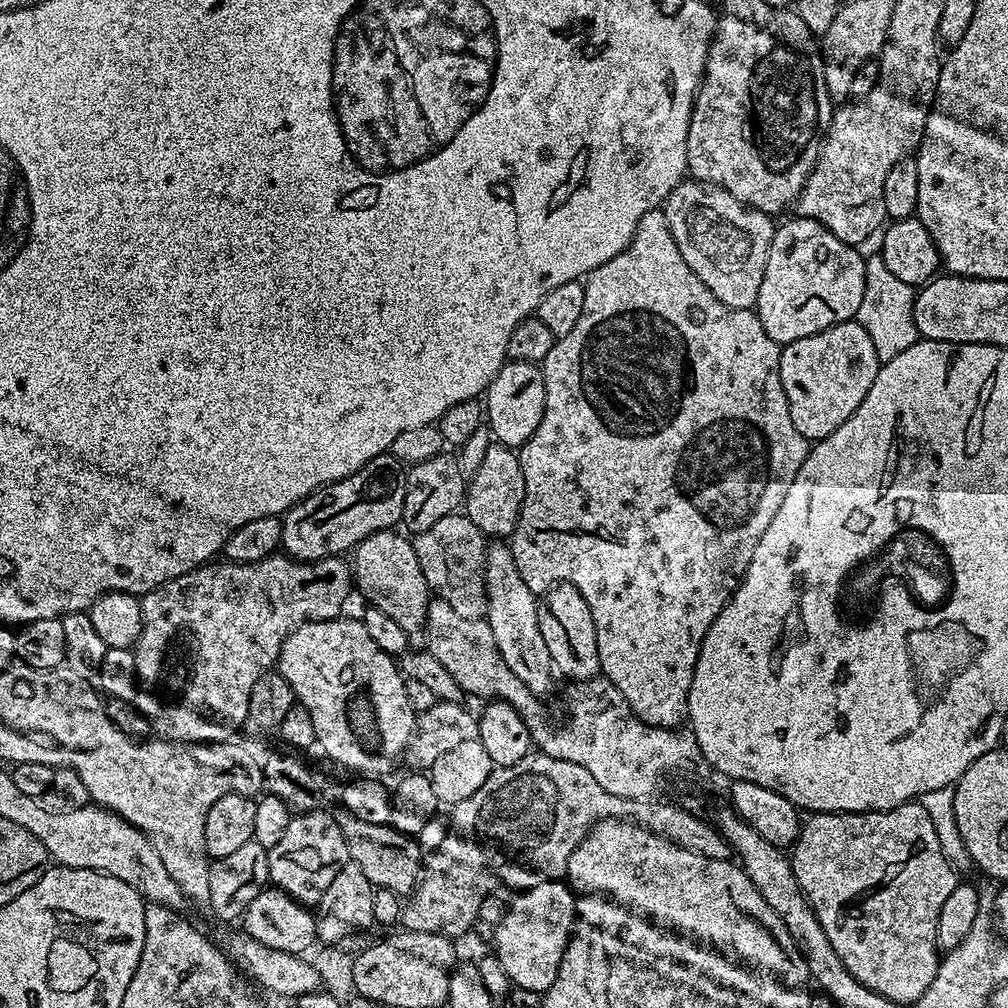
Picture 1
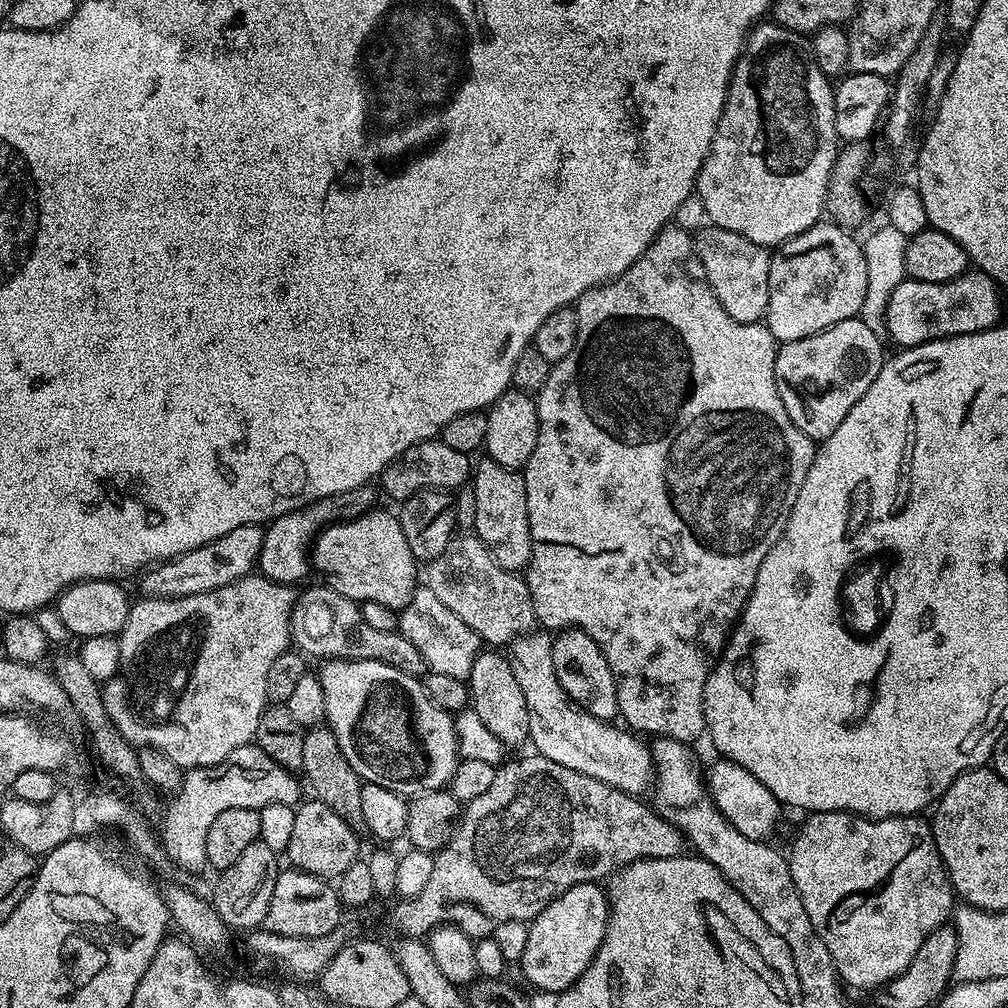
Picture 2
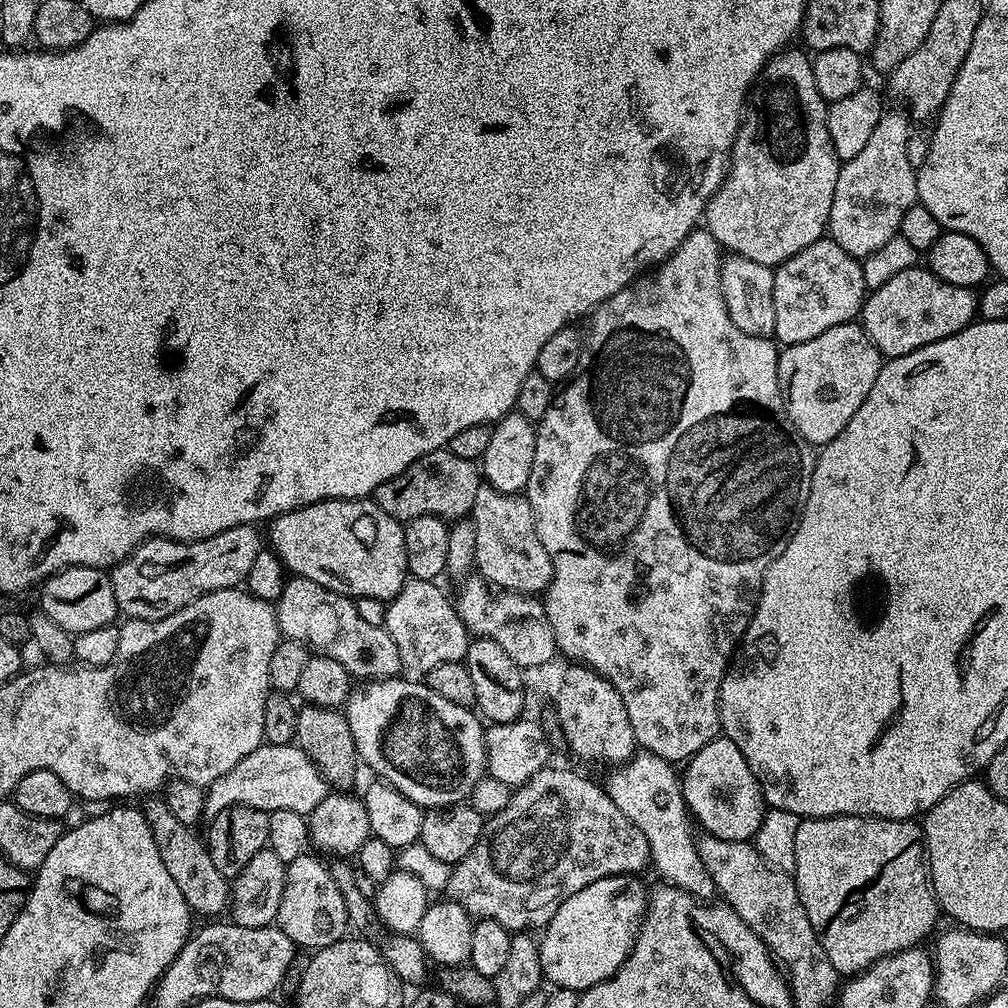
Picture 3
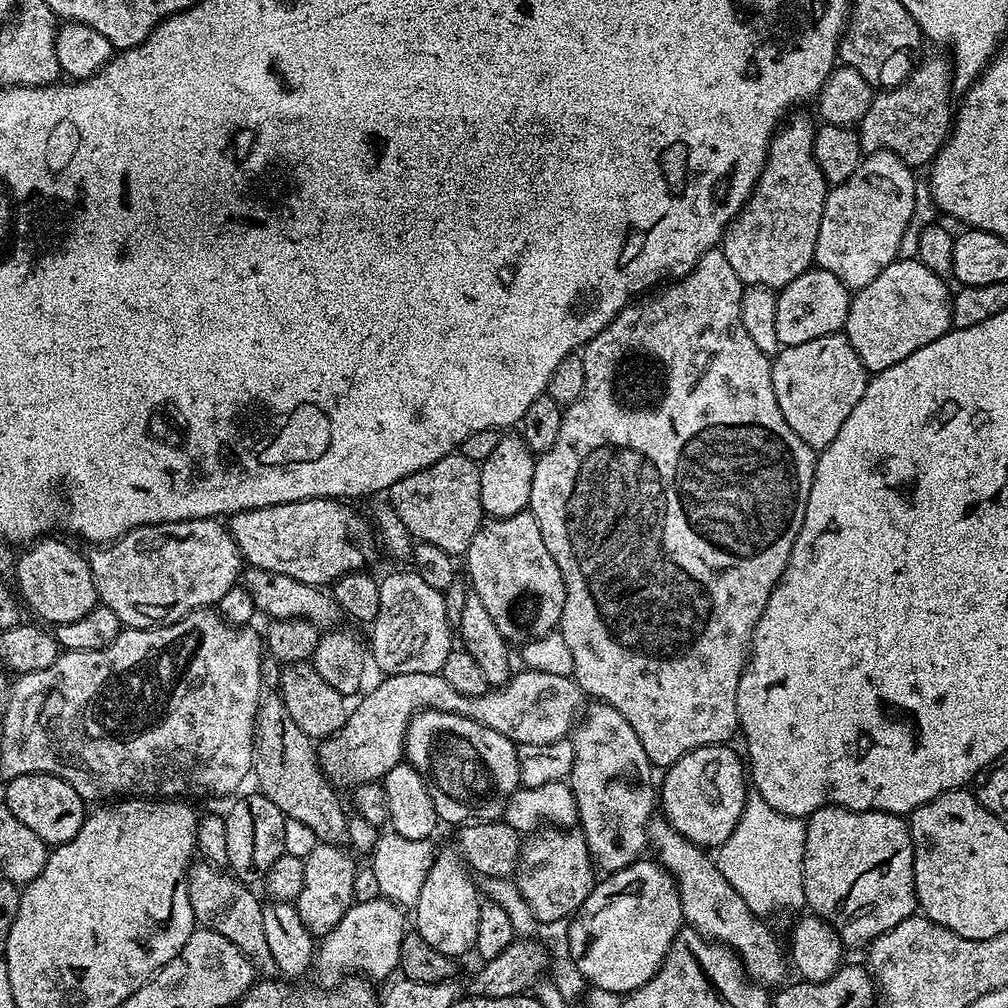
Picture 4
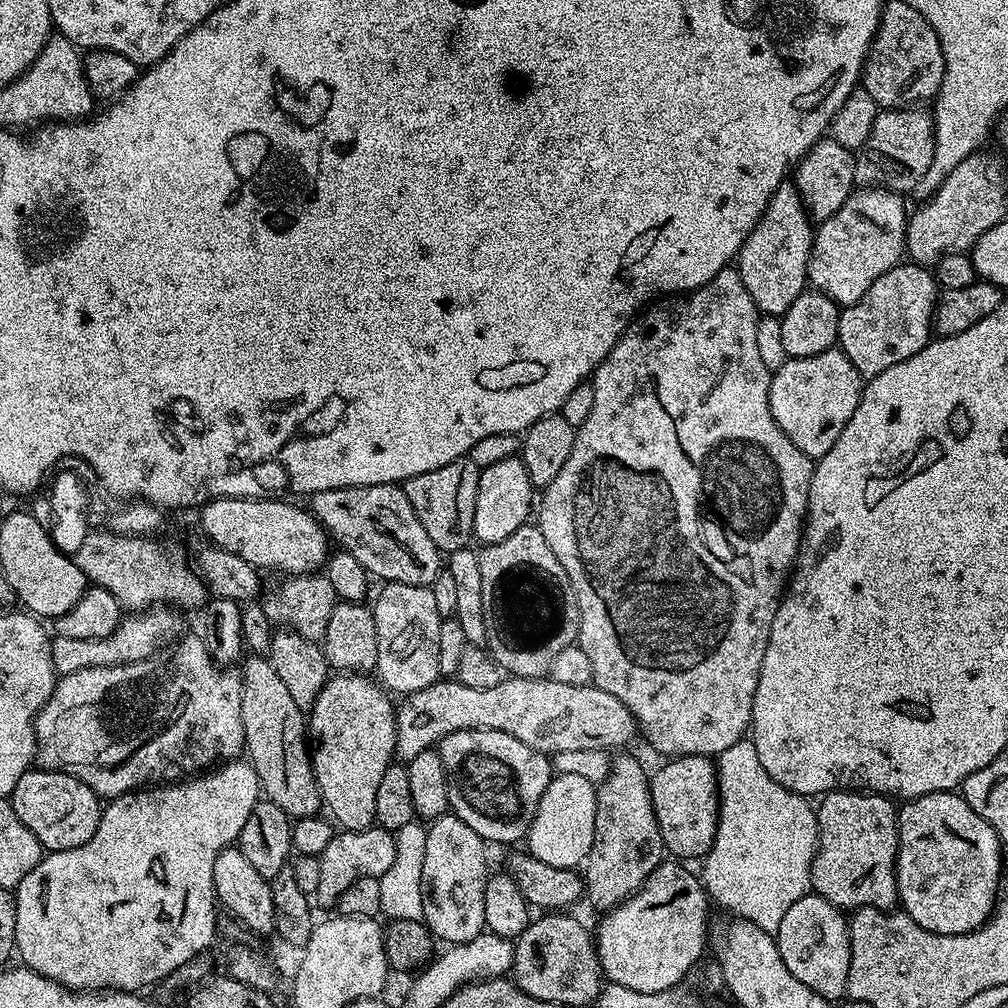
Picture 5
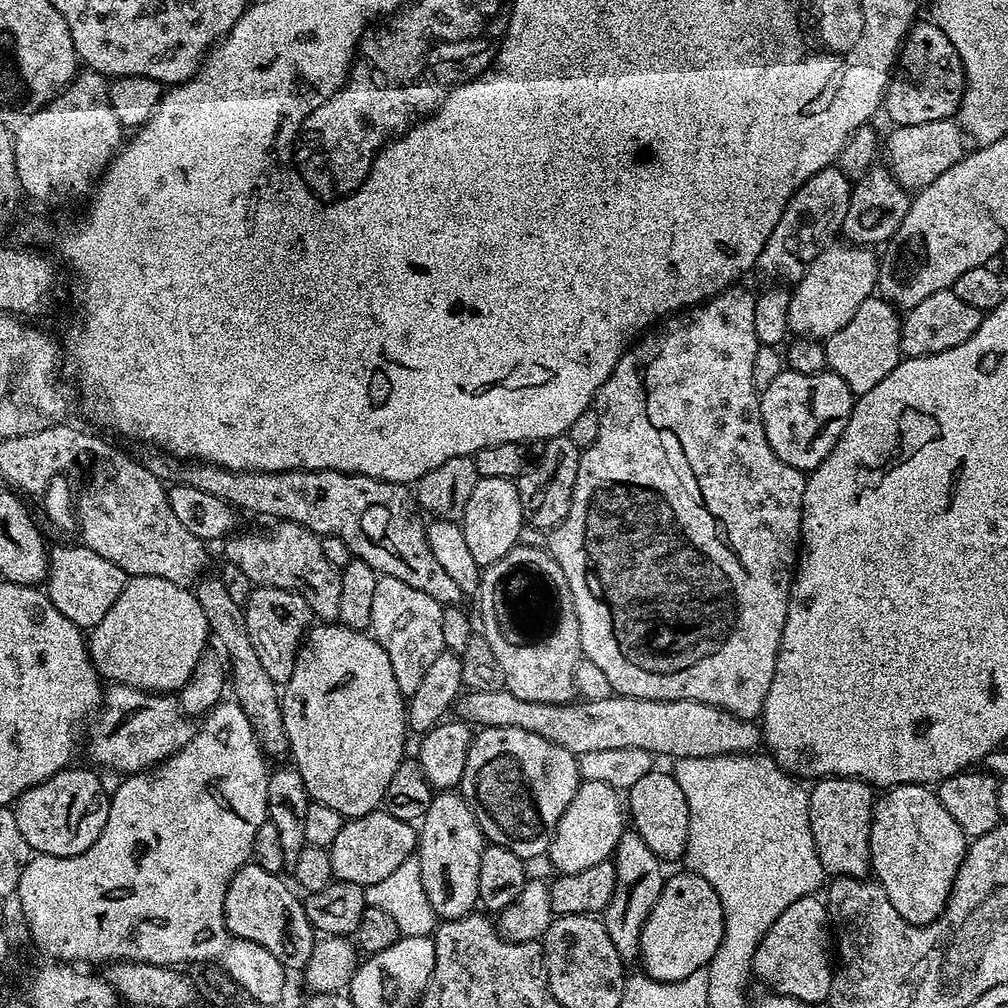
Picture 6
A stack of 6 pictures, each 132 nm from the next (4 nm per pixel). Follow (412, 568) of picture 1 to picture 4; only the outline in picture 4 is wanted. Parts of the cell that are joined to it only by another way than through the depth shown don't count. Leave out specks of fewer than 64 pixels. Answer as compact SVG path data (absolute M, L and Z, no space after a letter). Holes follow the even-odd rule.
M317 498L255 508L236 513L226 527L251 567L286 574L286 578L298 578L298 582L328 586L347 572L367 569L378 553L373 525L344 504L336 498Z

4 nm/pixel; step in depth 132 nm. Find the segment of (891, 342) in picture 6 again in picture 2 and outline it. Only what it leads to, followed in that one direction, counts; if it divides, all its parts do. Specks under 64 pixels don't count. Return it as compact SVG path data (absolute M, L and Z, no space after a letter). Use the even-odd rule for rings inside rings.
M969 270L946 282L918 282L905 278L898 290L890 294L890 302L886 306L884 327L887 339L905 349L931 340L943 340L945 336L961 336L995 328L1001 323L1000 295L1002 292L996 281L979 270Z

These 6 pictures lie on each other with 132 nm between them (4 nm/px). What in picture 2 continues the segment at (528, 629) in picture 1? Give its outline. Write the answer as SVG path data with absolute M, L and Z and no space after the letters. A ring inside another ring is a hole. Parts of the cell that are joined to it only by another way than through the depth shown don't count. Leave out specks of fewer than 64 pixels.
M529 630L516 637L510 645L510 659L514 678L518 678L518 686L526 697L526 710L530 714L528 740L535 751L541 756L550 758L550 762L558 762L558 766L566 766L566 770L578 770L578 774L586 774L598 782L606 782L612 788L617 788L629 794L640 794L644 787L649 787L654 776L652 754L647 743L643 744L639 735L615 728L615 723L594 718L586 709L578 707L562 690L558 682L558 674L554 670L554 654L552 653L553 637L544 630Z

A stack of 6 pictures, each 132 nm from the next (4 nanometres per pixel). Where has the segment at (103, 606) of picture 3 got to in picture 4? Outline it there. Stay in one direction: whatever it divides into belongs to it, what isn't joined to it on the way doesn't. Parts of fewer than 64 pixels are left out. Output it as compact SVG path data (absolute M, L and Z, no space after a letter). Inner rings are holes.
M41 538L17 555L14 581L27 611L29 608L34 615L41 616L36 618L48 626L74 622L82 618L82 614L90 614L90 610L98 604L94 578L85 553L75 552L70 545L52 539L56 538Z

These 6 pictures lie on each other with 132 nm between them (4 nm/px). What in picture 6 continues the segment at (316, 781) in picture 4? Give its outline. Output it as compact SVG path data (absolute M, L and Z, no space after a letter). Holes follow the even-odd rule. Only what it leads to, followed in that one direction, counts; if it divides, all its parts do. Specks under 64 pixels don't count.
M212 574L212 577L210 576L201 579L195 585L194 591L198 598L198 606L202 606L202 614L206 614L206 622L211 635L215 639L217 636L221 646L224 647L225 653L223 652L223 655L230 665L231 695L236 703L242 706L246 718L250 718L252 732L265 753L269 757L285 755L288 752L288 739L280 709L281 689L276 681L270 678L270 674L263 668L262 662L258 662L258 654L254 651L254 642L250 642L250 634L246 630L243 607L238 602L232 601L219 575Z

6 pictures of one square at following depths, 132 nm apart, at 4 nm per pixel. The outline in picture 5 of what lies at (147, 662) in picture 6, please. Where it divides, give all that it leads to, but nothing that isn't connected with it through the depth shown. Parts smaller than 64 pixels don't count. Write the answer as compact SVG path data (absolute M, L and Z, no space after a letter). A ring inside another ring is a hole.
M153 606L139 614L129 615L132 616L129 620L128 617L121 619L120 624L114 630L114 634L110 634L101 640L56 636L51 641L52 665L56 667L60 676L69 676L78 670L86 670L87 668L129 664L130 662L146 660L157 650L163 649L173 639L172 631L176 628L175 614L177 615L171 607Z

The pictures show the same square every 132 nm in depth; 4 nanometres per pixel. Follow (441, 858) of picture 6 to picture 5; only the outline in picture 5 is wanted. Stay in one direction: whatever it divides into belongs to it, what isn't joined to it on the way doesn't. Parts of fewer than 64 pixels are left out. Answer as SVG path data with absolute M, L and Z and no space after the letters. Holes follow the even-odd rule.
M445 814L427 825L426 858L422 862L423 923L445 945L465 944L485 931L486 882L490 875L484 857L486 841L454 814Z

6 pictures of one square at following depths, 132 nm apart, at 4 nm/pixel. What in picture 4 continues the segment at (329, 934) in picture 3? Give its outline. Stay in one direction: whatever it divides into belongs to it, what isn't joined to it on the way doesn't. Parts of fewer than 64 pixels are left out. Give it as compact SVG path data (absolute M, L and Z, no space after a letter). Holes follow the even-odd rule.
M317 842L314 850L310 850L308 857L303 860L302 890L294 903L302 922L312 931L313 937L327 936L330 930L334 930L334 926L338 926L338 922L342 922L346 910L352 908L354 878L358 867L355 858L357 859L347 847Z

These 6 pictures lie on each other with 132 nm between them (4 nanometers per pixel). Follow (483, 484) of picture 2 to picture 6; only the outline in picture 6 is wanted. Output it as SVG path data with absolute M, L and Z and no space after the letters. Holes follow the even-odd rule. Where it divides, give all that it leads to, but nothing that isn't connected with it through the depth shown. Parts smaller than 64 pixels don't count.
M517 543L516 547L502 554L498 562L487 565L480 573L478 601L481 618L501 620L512 631L488 630L483 635L486 642L490 642L490 650L494 650L494 658L498 658L498 666L502 666L504 688L514 694L514 698L522 698L522 702L567 704L576 696L574 670L582 659L578 614L574 610L570 586L566 574L562 574L562 566L558 566L552 553L543 547L535 548L524 543Z

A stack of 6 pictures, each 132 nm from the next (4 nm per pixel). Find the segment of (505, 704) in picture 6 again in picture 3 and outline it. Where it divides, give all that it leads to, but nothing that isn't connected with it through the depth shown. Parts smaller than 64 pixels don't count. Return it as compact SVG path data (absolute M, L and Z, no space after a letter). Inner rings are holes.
M295 743L261 744L254 754L246 754L234 770L222 774L213 784L207 785L204 798L205 817L217 816L235 804L254 806L269 813L274 810L294 810L294 814L308 816L330 791L329 781L316 769L316 763Z

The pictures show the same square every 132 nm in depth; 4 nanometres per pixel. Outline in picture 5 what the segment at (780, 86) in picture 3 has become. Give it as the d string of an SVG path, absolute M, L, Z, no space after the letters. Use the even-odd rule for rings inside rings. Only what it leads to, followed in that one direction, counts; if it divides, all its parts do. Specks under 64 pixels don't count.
M785 182L774 190L756 228L750 230L746 242L740 247L738 271L750 298L765 316L781 317L794 298L805 291L808 284L808 263L812 257L814 224L805 208L795 183Z

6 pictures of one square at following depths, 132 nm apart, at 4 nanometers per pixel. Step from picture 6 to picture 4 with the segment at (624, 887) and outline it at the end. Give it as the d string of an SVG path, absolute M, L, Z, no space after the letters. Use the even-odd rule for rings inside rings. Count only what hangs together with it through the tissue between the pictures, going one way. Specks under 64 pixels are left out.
M603 702L593 705L570 736L576 759L570 783L576 793L578 828L588 843L588 853L601 873L611 874L645 855L648 823L654 818L652 811L658 808L658 784L652 781L654 765L646 758L634 726L614 706Z

